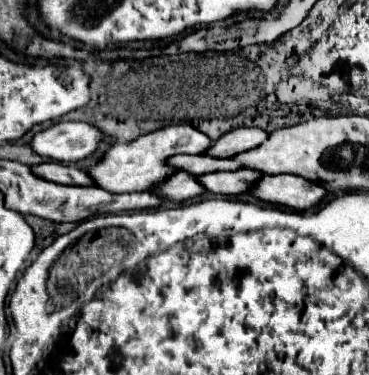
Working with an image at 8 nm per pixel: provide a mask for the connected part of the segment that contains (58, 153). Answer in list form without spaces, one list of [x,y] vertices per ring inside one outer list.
[[[54,123],[48,129],[36,133],[30,141],[34,153],[54,161],[80,161],[96,151],[102,133],[86,123]]]

